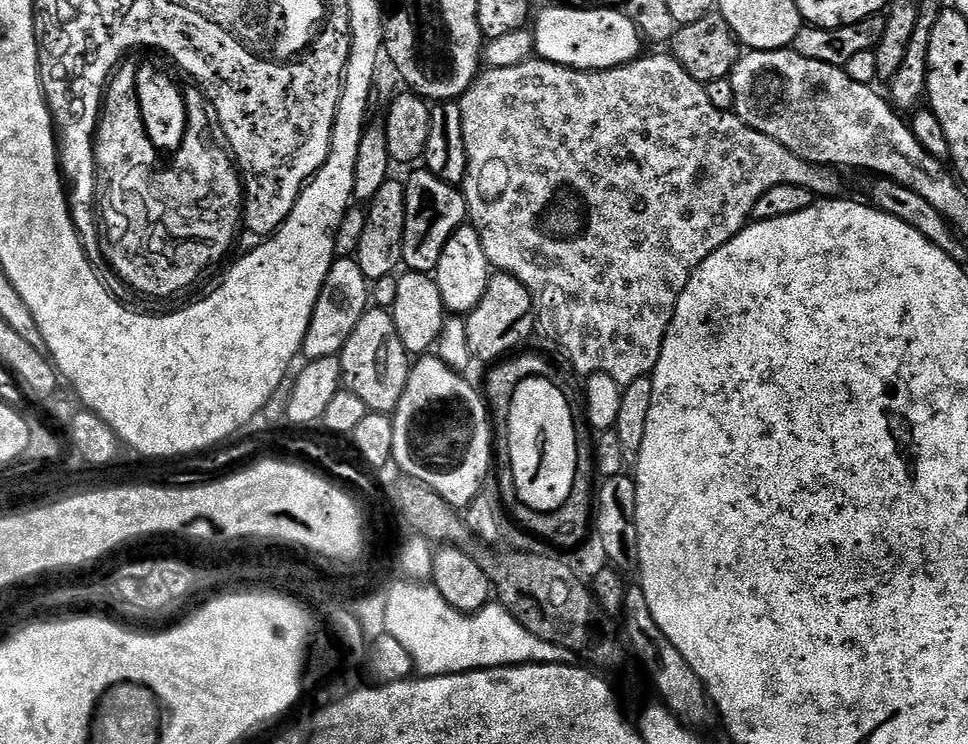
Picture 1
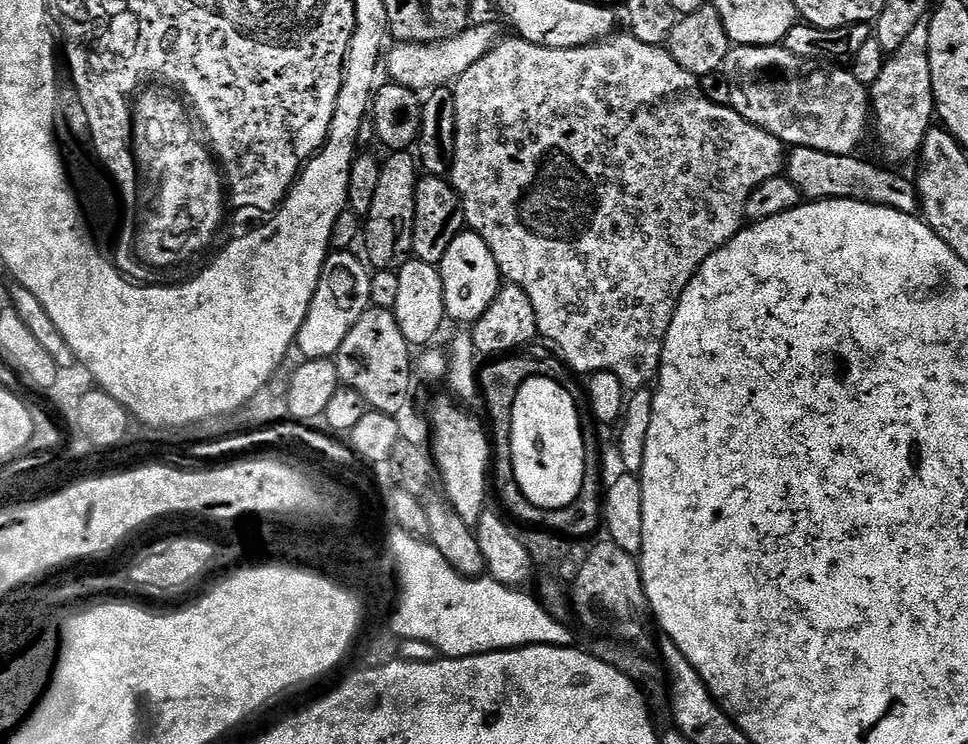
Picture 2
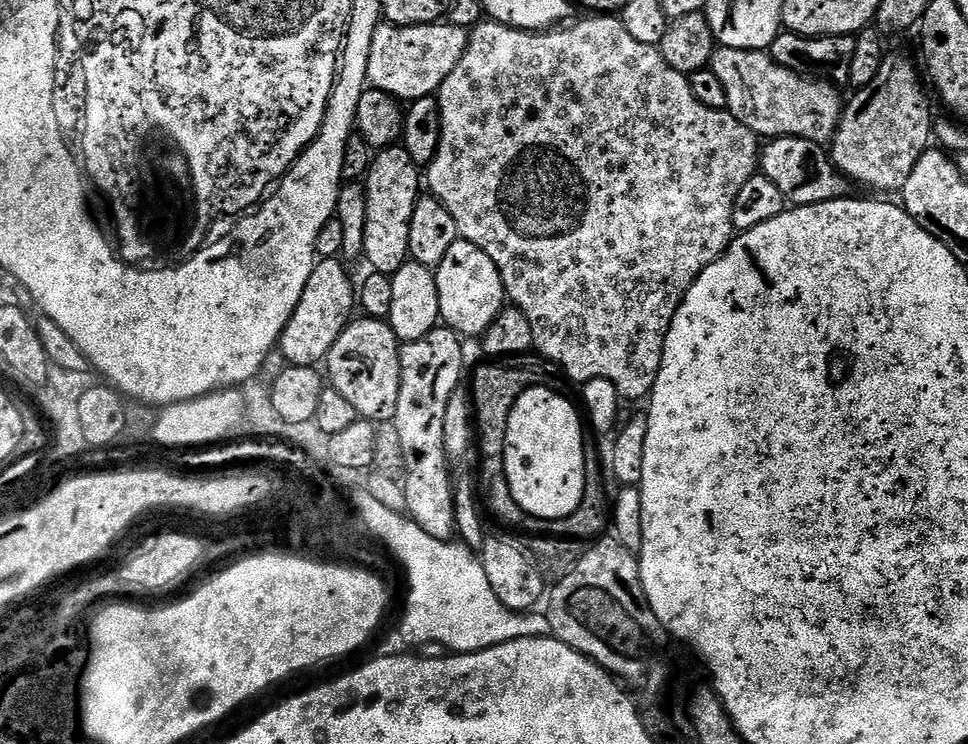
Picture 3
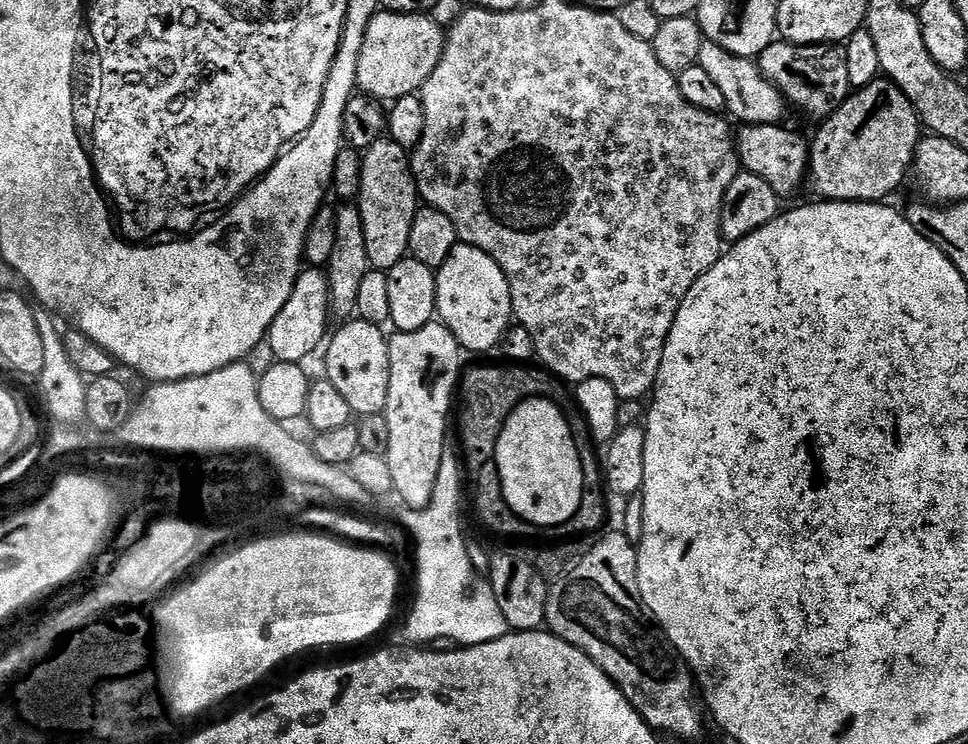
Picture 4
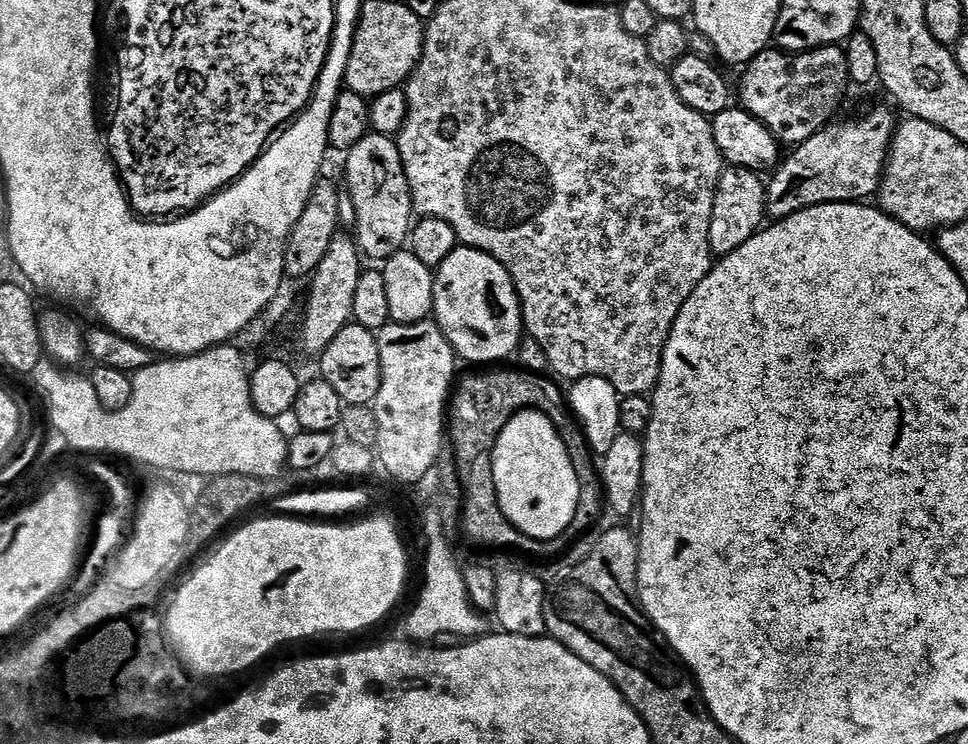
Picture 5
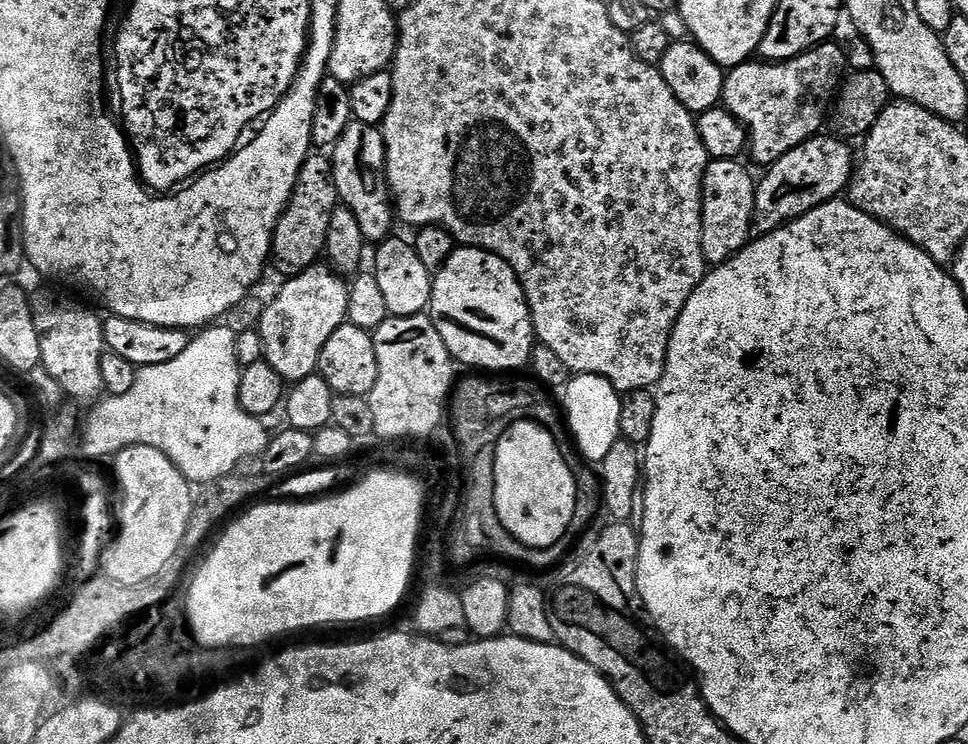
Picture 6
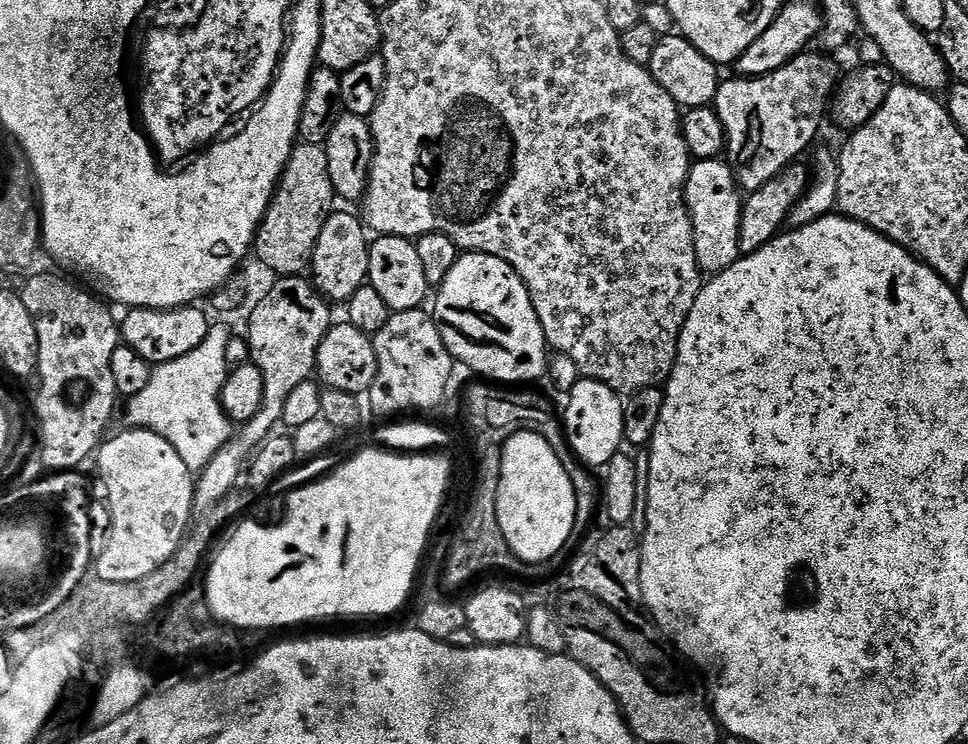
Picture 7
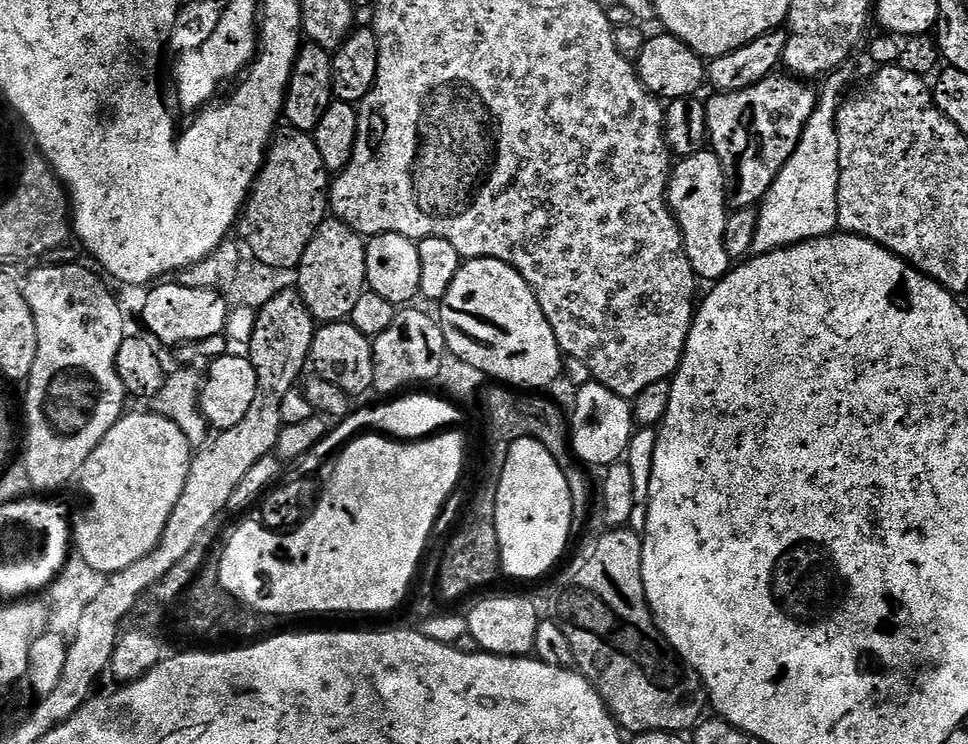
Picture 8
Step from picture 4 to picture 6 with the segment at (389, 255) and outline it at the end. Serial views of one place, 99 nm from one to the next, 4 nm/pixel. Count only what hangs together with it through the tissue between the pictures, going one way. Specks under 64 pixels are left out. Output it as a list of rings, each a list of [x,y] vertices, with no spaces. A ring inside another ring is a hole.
[[[353,123],[331,149],[331,177],[336,182],[343,207],[353,212],[362,228],[365,241],[379,246],[393,235],[392,227],[398,224],[394,211],[394,197],[388,187],[388,155],[384,133],[370,124]]]

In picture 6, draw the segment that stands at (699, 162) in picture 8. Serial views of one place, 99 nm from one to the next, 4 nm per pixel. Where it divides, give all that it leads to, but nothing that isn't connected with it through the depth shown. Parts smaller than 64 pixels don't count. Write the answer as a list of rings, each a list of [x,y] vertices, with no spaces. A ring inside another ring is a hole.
[[[739,159],[712,160],[704,175],[704,214],[702,216],[702,248],[709,265],[726,263],[731,256],[743,250],[753,235],[752,215],[755,213],[757,177],[748,173],[748,168]]]

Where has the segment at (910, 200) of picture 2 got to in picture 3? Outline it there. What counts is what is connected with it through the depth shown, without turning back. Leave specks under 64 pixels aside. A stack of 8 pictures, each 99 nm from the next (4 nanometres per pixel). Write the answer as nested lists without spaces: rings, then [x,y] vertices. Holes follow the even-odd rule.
[[[777,136],[769,139],[761,147],[759,171],[778,190],[782,190],[789,205],[821,204],[831,200],[843,200],[853,195],[854,184],[832,163],[829,149],[823,144],[815,144],[797,136]]]

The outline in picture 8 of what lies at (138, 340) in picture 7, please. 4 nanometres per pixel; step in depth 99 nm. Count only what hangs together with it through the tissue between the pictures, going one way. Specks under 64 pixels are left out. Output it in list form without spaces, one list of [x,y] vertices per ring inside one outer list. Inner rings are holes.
[[[160,282],[151,289],[140,308],[140,316],[148,327],[147,335],[157,345],[176,348],[179,344],[200,344],[203,340],[223,337],[230,304],[219,291],[191,289],[177,282]]]

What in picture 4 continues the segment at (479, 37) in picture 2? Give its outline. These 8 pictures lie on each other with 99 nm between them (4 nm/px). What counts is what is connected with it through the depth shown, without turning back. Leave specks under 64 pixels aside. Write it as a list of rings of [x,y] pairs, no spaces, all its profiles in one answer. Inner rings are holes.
[[[378,10],[370,20],[358,56],[357,89],[381,102],[417,93],[441,61],[446,40],[445,29],[427,13]]]

